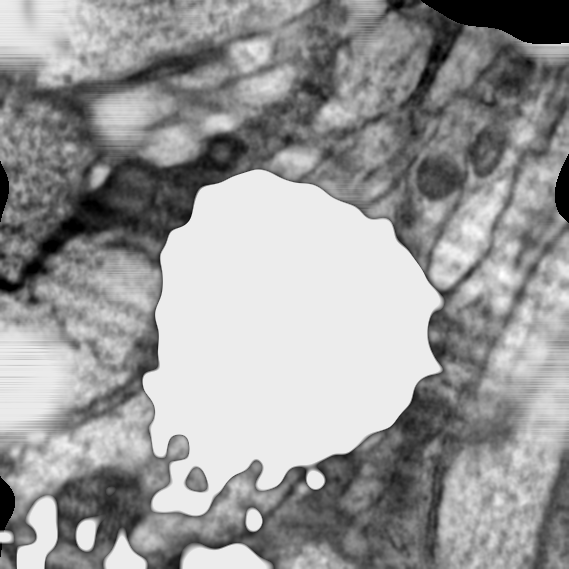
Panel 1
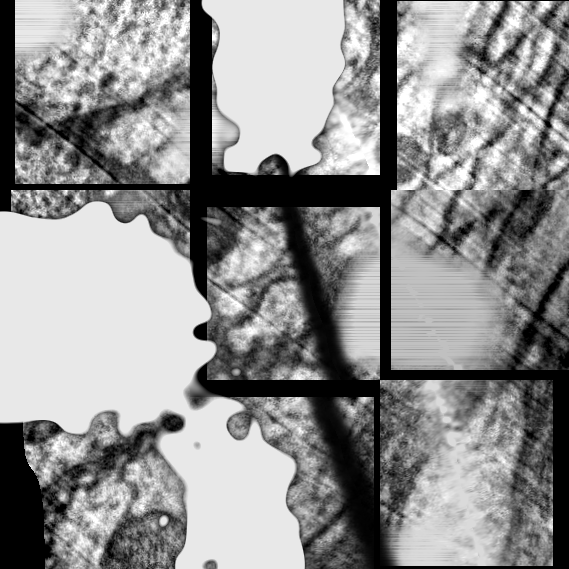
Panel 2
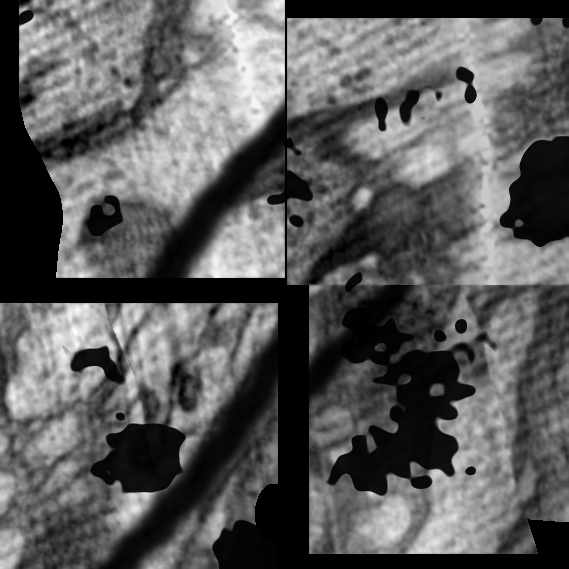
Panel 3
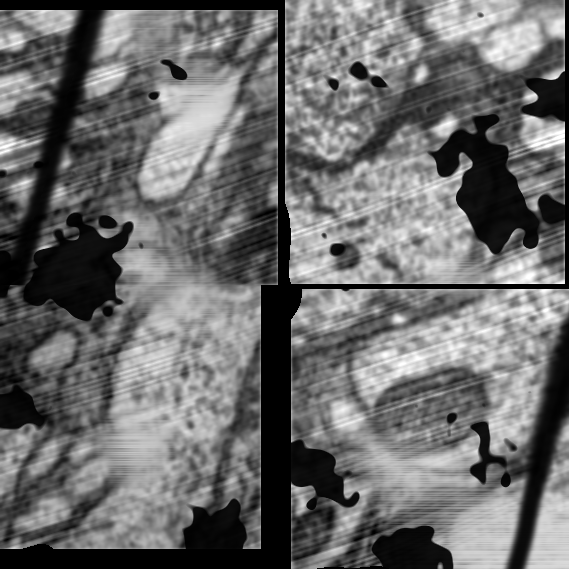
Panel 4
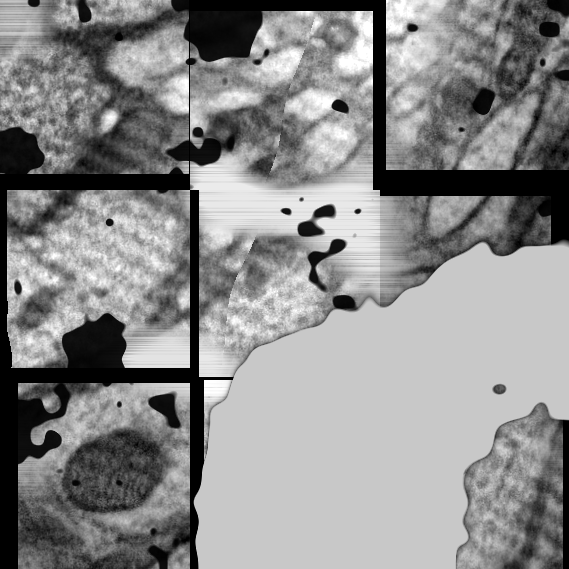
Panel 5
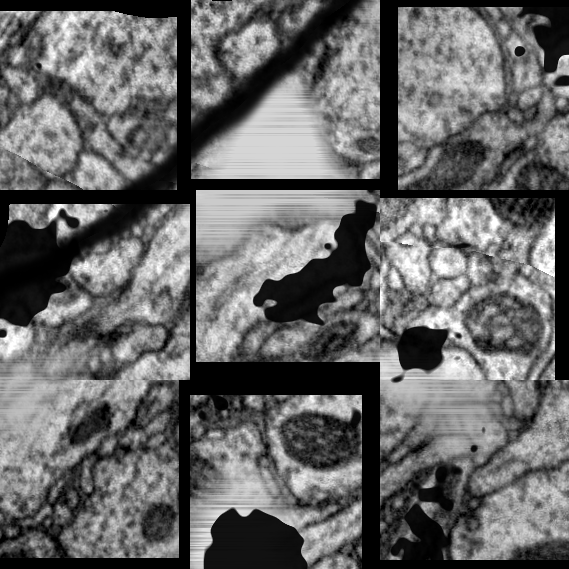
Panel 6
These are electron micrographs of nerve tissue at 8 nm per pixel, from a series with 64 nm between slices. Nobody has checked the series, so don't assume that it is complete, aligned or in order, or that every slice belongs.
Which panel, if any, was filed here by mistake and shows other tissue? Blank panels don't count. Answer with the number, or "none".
6

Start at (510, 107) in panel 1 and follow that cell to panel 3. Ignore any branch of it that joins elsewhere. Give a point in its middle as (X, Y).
(205, 388)

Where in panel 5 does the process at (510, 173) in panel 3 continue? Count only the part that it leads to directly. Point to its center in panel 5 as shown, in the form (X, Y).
(314, 104)

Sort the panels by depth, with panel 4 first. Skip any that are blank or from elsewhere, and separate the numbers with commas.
4, 5, 1, 2, 3

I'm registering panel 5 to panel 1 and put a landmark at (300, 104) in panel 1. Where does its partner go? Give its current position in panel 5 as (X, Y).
(314, 50)

